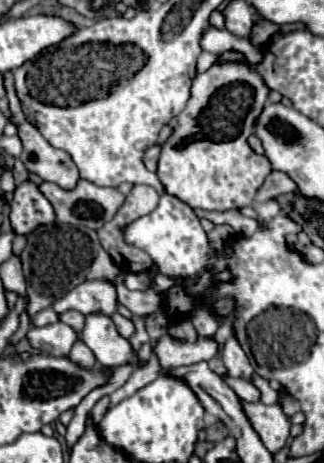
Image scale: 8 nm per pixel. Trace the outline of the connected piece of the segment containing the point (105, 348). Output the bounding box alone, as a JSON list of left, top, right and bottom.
[80,314,138,368]

